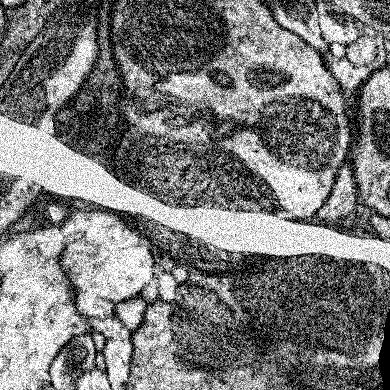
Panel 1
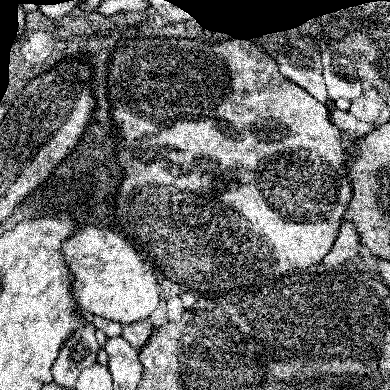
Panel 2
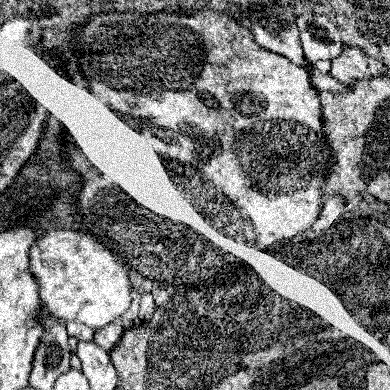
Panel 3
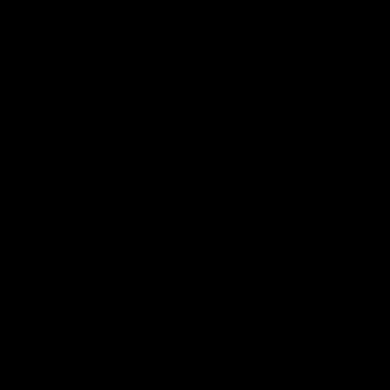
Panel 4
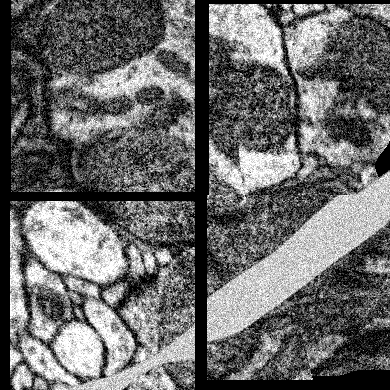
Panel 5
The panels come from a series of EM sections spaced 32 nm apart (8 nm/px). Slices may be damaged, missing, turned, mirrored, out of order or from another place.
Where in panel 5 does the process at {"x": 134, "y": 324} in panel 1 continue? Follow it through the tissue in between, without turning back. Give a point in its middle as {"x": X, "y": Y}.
{"x": 113, "y": 295}

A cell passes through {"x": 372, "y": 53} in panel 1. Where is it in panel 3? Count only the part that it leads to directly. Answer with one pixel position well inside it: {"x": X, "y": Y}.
{"x": 351, "y": 66}

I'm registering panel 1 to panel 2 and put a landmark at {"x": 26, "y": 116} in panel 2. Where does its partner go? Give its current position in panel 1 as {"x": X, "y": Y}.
{"x": 29, "y": 79}

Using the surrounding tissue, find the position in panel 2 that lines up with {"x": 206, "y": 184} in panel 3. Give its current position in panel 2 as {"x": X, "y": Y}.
{"x": 220, "y": 208}

